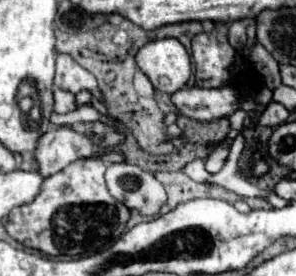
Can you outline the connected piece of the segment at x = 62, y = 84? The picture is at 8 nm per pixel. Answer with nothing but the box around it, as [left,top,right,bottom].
[55,53,103,101]

